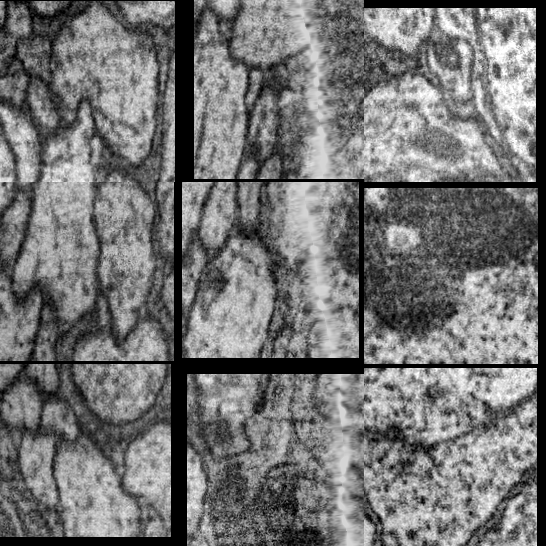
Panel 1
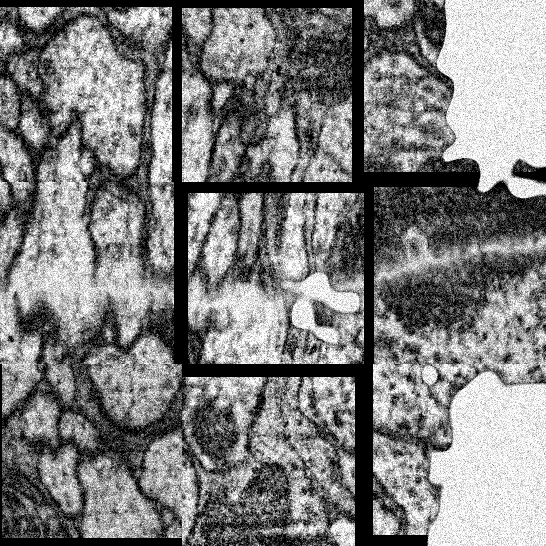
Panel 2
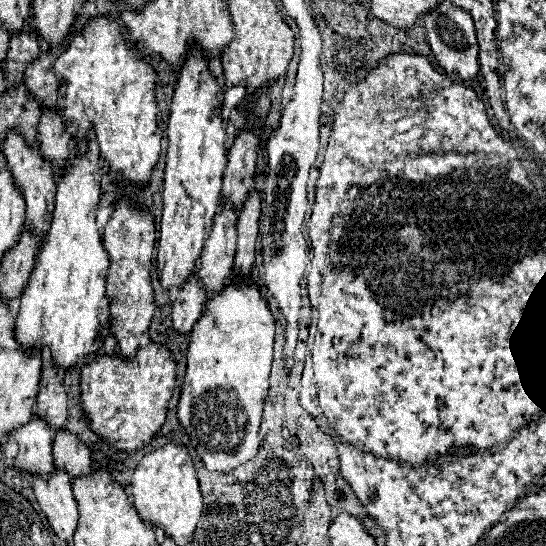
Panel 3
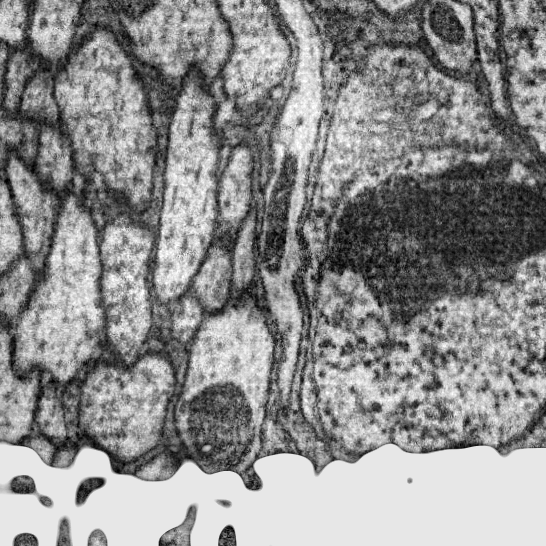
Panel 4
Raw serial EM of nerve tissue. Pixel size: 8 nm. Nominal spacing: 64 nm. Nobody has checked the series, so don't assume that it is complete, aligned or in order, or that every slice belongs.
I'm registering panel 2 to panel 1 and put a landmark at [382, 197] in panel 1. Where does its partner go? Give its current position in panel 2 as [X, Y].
[395, 202]

